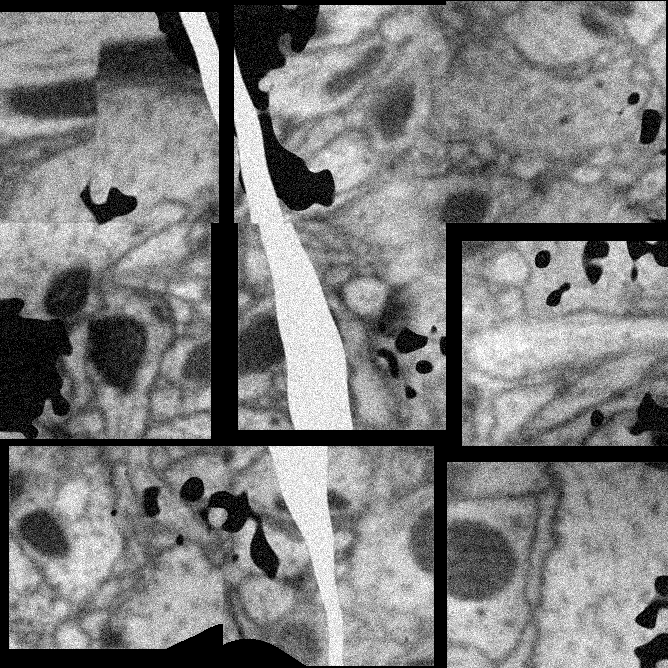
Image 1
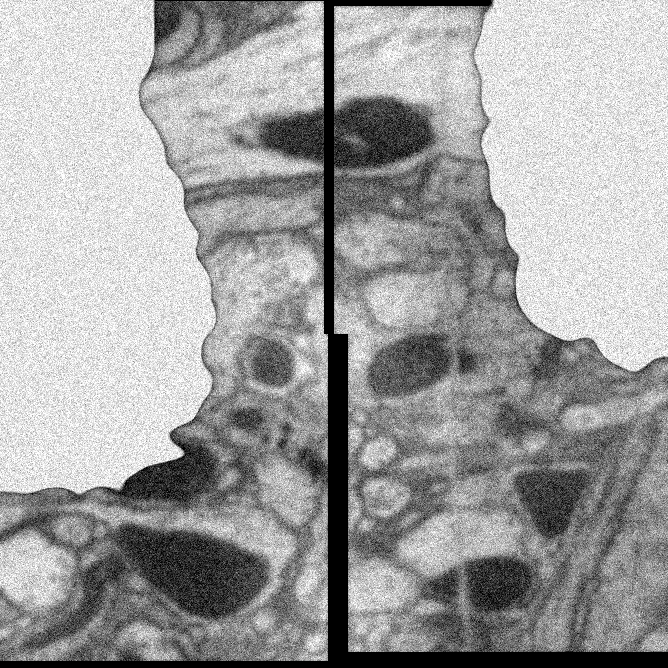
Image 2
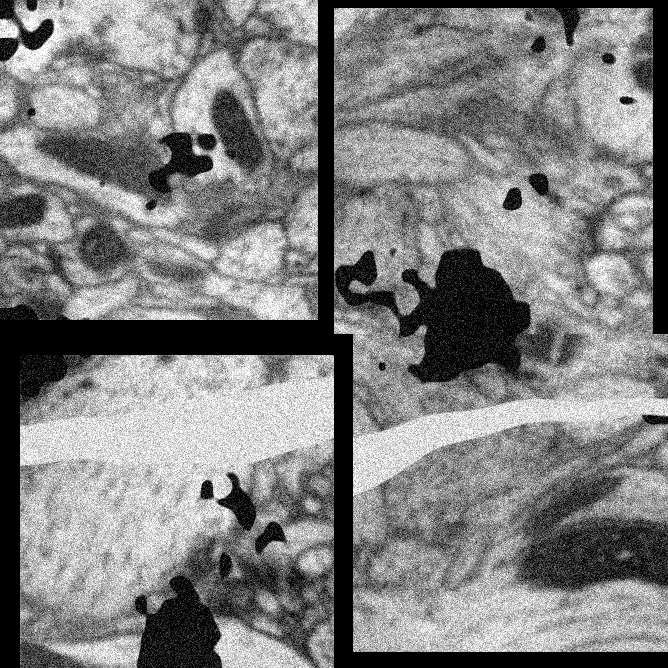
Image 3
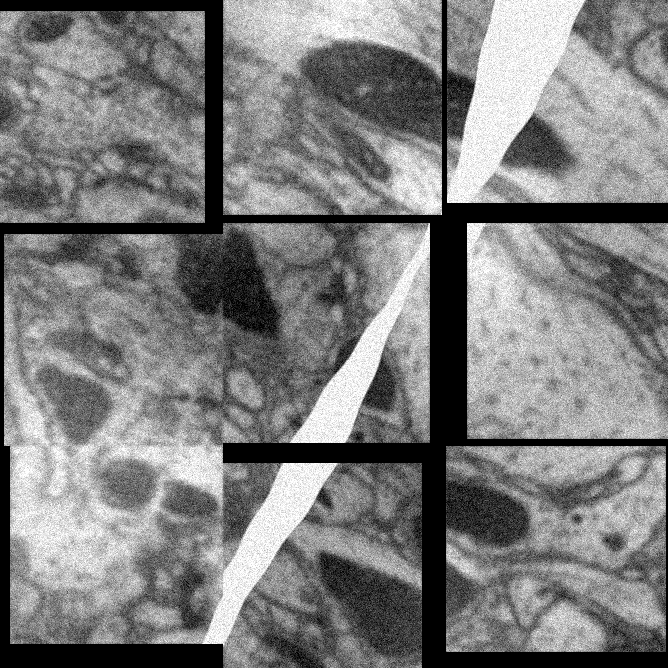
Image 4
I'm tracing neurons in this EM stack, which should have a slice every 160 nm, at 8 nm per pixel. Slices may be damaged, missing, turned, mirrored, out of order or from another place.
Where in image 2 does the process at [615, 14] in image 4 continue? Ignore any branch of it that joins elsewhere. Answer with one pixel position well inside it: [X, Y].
[212, 31]

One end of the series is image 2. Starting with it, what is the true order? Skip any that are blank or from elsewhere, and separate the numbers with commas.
2, 4, 3, 1

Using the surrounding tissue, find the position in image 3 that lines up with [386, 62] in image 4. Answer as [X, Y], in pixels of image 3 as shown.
[562, 580]

